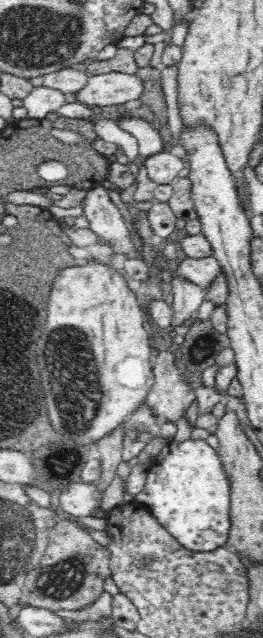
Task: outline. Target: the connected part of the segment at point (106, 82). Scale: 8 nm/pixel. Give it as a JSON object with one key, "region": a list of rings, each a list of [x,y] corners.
{"region":[[[109,72],[88,77],[87,84],[74,95],[81,104],[103,107],[137,100],[142,92],[143,83],[136,74]]]}

